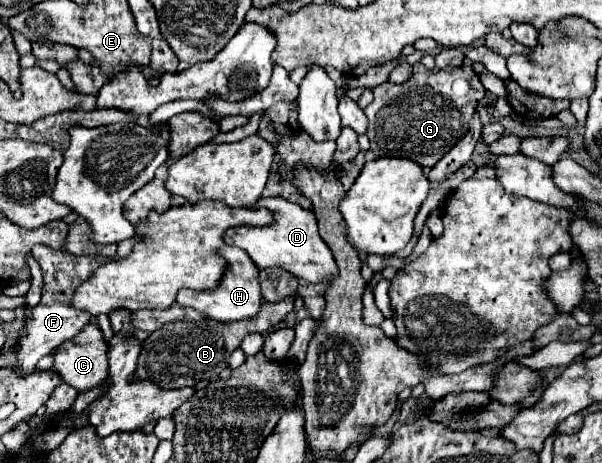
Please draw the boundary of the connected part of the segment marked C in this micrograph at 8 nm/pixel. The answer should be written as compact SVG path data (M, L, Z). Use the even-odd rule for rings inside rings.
M87 325L77 337L73 337L71 341L65 341L57 355L55 355L55 371L61 375L61 379L75 387L77 391L87 391L87 389L93 389L93 387L99 387L103 385L103 381L109 377L109 345L107 341L103 339L103 333L97 325Z

